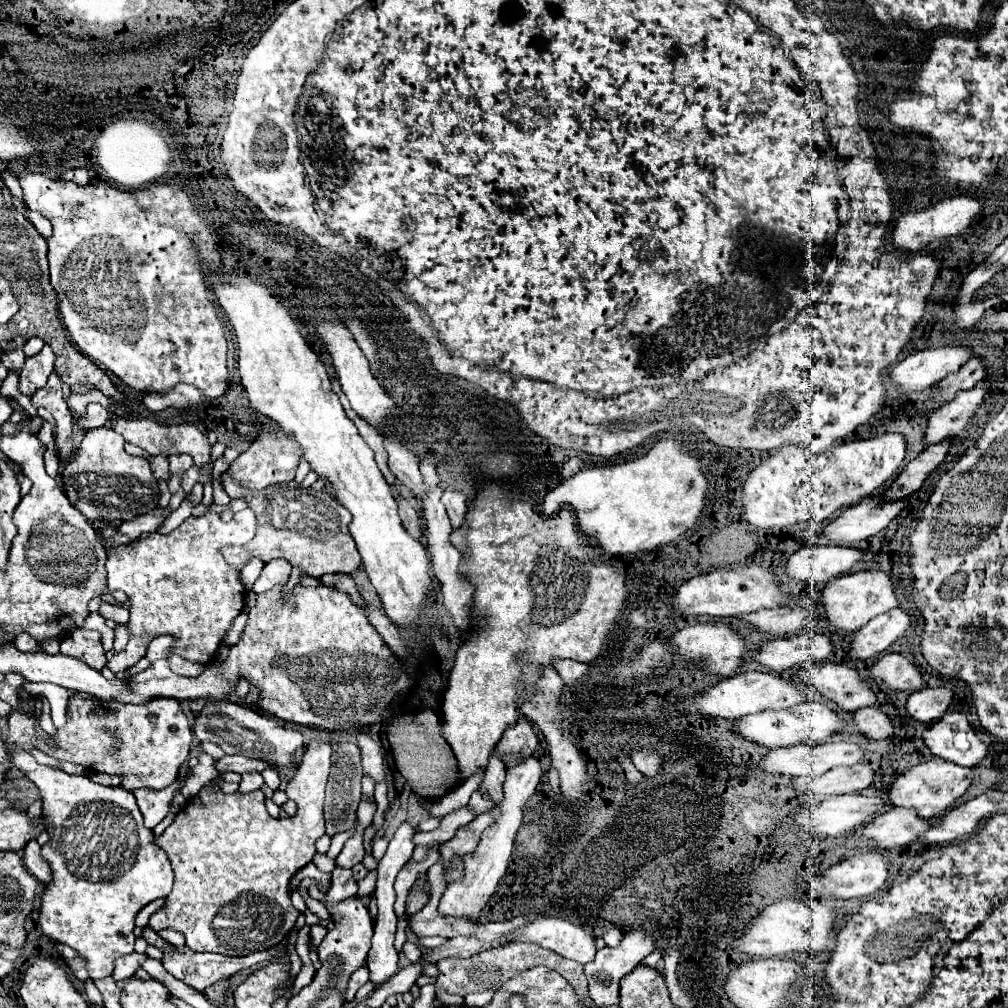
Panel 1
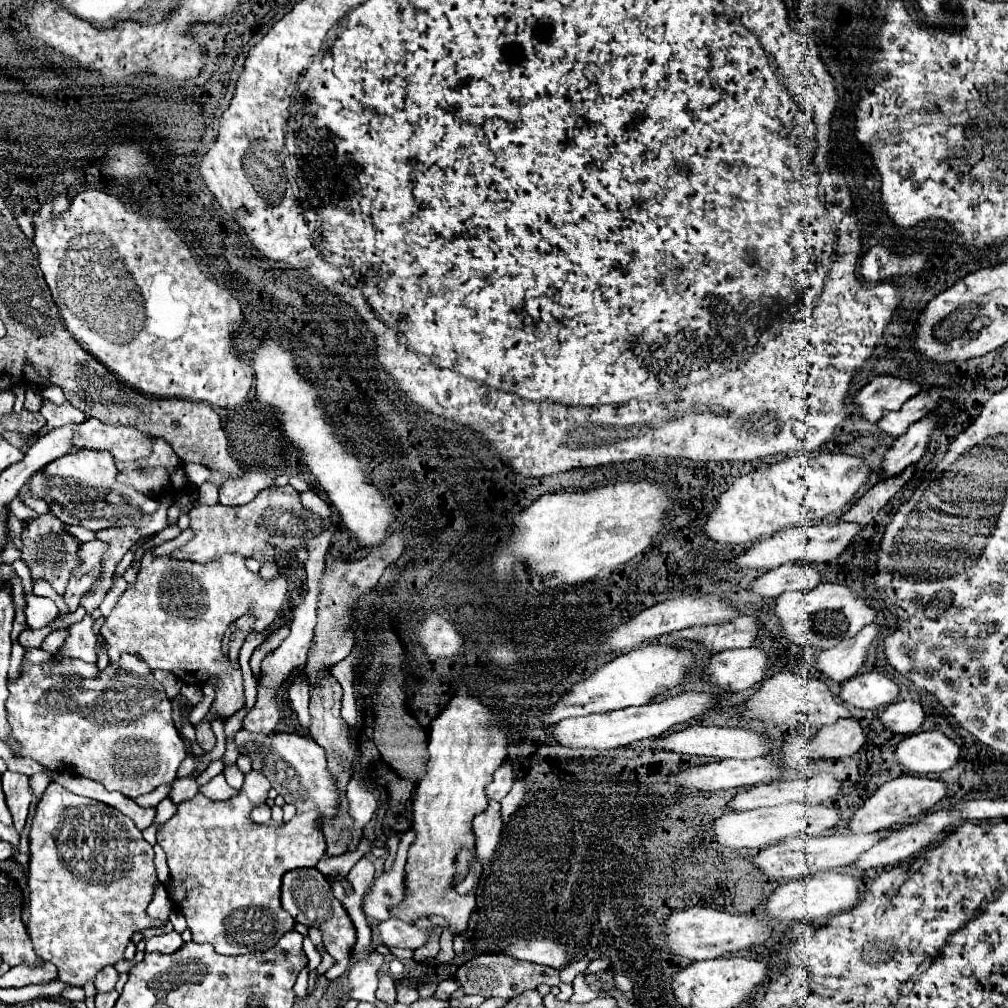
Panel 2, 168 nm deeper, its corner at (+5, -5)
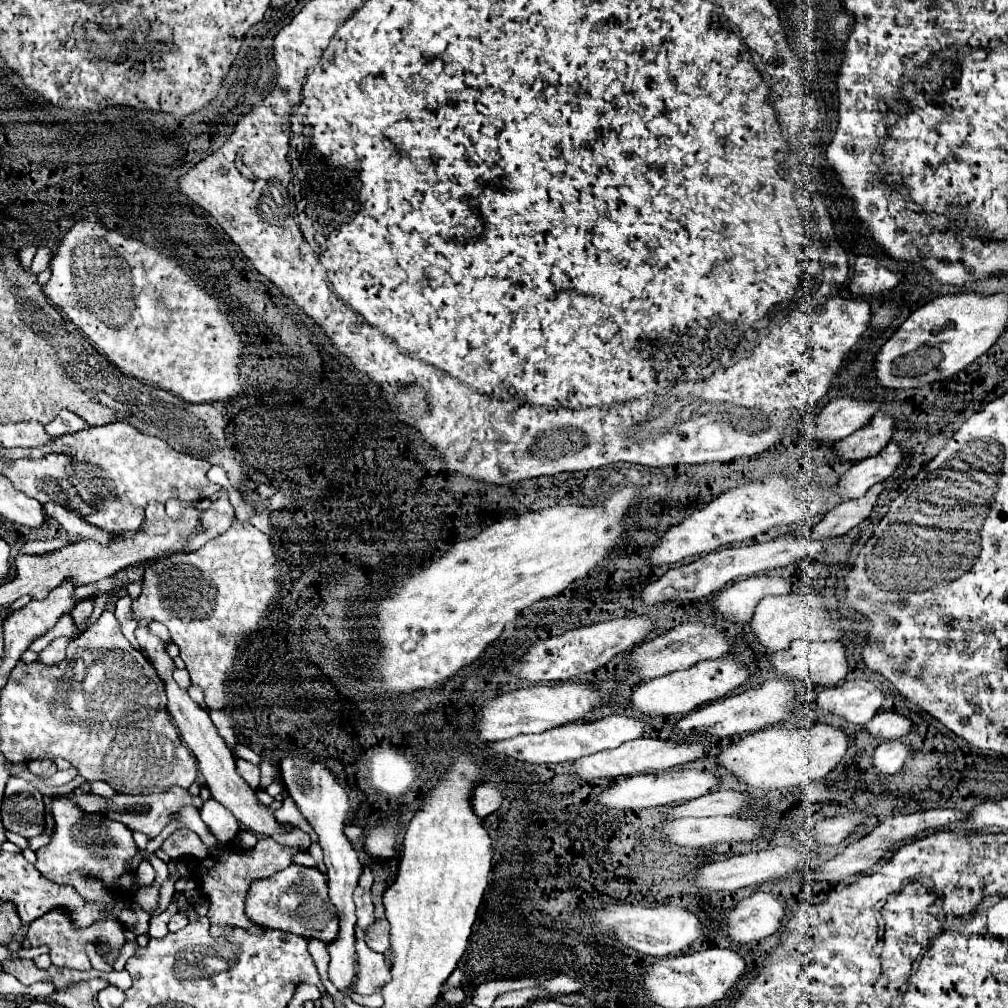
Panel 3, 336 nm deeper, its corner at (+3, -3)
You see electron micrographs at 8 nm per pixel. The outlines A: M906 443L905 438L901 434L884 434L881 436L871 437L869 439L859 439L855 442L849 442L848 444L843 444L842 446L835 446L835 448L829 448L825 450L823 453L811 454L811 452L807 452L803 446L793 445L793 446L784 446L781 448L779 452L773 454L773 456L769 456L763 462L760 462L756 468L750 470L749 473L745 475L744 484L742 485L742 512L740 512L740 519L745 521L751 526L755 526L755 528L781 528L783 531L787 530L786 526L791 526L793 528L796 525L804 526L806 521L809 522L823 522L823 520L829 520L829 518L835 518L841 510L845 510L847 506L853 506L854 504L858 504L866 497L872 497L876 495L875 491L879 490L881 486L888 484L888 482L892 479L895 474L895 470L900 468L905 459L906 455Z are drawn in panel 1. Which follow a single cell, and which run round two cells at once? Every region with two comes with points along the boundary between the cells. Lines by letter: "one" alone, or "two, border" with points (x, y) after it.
A: one

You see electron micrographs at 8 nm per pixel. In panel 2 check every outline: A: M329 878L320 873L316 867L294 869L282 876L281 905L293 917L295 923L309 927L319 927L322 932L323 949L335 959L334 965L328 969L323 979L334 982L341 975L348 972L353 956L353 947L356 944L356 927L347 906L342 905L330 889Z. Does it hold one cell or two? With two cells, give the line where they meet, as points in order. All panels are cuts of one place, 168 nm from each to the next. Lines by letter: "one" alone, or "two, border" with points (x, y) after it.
A: one

